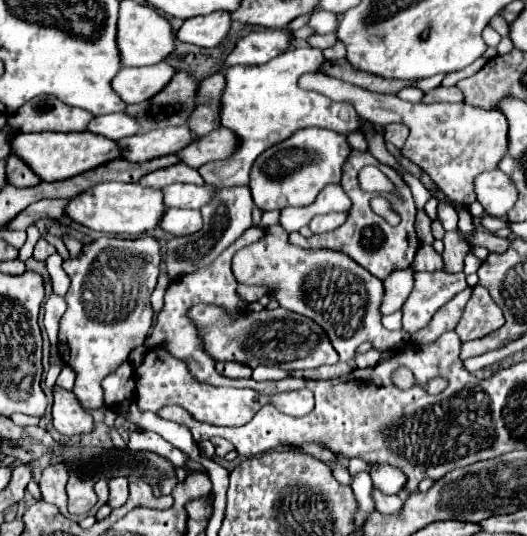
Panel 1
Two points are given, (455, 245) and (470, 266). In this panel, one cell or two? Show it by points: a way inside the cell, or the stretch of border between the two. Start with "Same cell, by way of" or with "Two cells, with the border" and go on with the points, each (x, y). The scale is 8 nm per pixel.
Two cells, with the border (463, 271), (466, 253), (468, 253), (469, 249), (469, 243)

